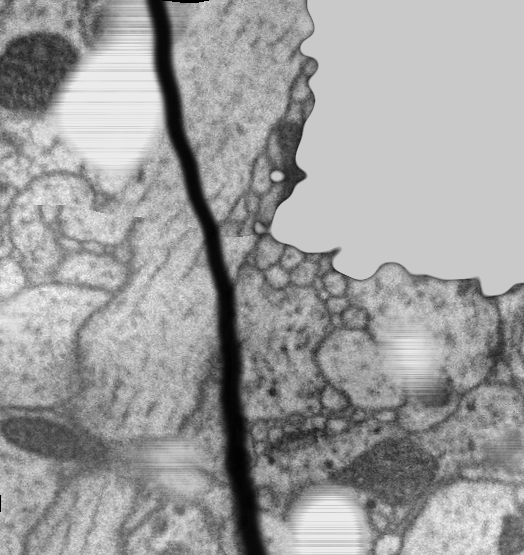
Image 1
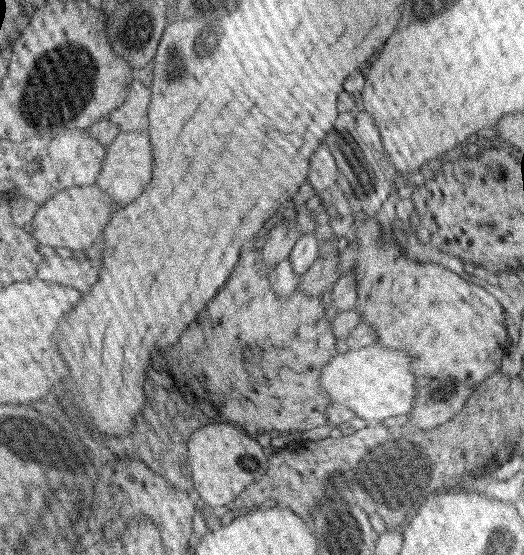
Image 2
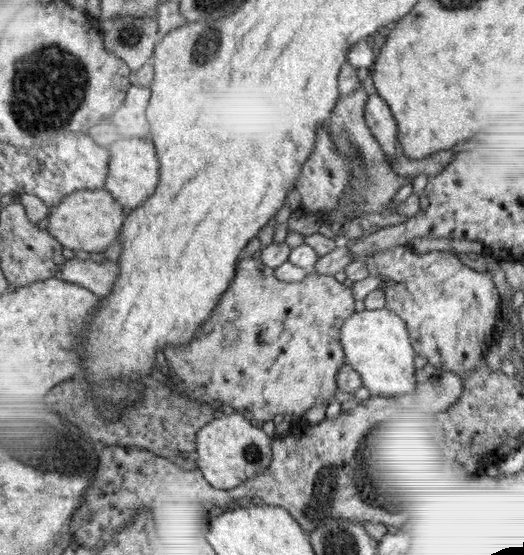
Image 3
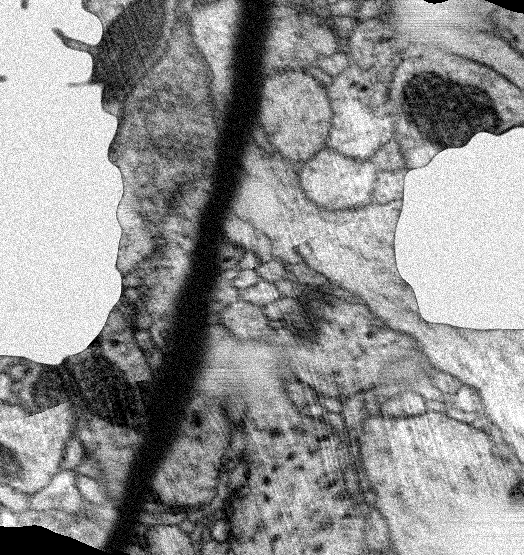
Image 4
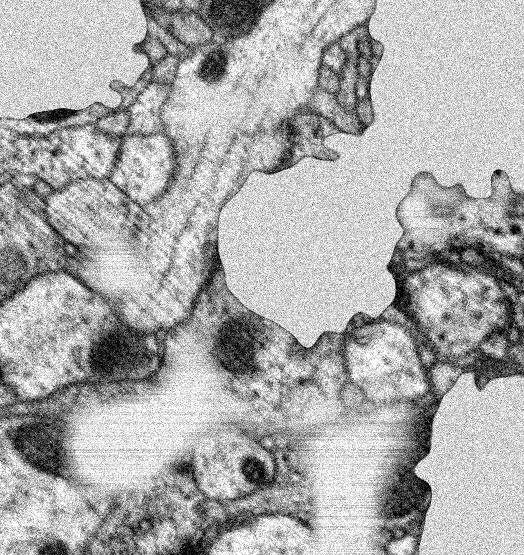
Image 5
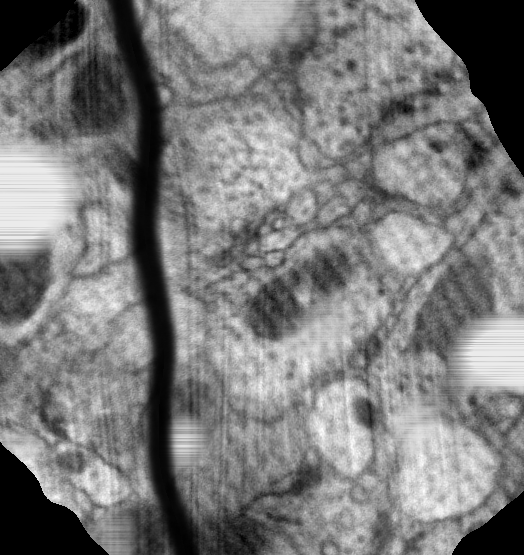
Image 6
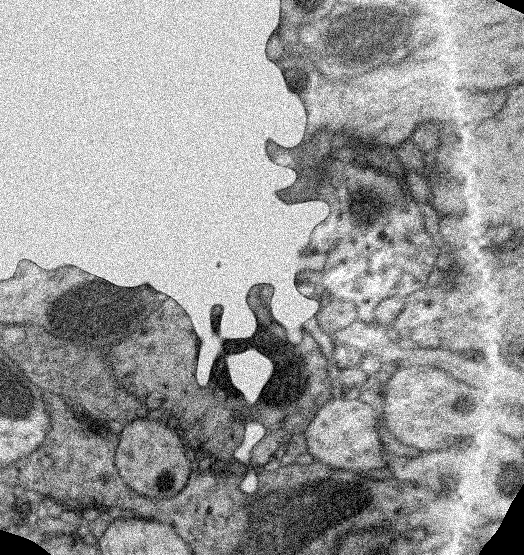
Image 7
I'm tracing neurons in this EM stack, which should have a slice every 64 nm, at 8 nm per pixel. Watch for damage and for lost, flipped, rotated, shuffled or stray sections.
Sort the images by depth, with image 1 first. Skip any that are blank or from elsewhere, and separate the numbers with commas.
1, 2, 3, 4, 5, 6, 7

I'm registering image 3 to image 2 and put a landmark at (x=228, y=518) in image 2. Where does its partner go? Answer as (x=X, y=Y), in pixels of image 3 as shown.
(x=227, y=502)

